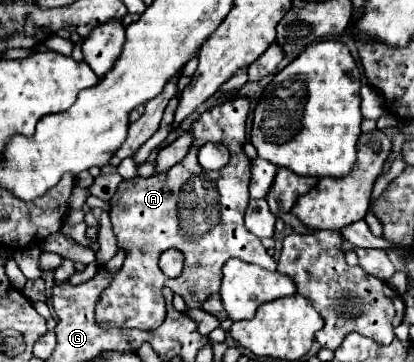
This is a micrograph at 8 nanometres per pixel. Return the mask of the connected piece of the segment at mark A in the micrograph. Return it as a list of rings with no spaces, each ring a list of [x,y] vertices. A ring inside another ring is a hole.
[[[237,97],[237,99],[225,101],[223,105],[211,107],[209,111],[201,113],[197,121],[193,121],[193,125],[191,125],[193,145],[181,163],[177,163],[169,171],[157,173],[149,179],[137,177],[137,179],[121,181],[121,185],[117,187],[115,195],[109,201],[109,205],[111,205],[109,215],[111,215],[113,231],[115,231],[117,241],[119,241],[119,249],[127,251],[127,259],[125,259],[125,265],[115,273],[109,287],[105,287],[105,291],[101,293],[101,299],[99,299],[97,309],[95,309],[97,325],[115,327],[115,329],[145,329],[145,331],[157,329],[165,321],[165,313],[167,313],[165,297],[161,291],[163,287],[175,289],[175,293],[181,295],[189,307],[193,307],[193,309],[201,307],[209,295],[219,291],[221,277],[223,277],[221,269],[223,269],[225,261],[231,257],[261,265],[269,271],[277,269],[277,261],[267,253],[261,239],[255,237],[253,233],[249,233],[249,229],[245,227],[245,221],[243,221],[245,209],[249,205],[249,175],[251,175],[249,173],[251,159],[243,151],[243,145],[247,143],[247,131],[245,131],[247,115],[249,115],[249,99],[247,97]],[[207,141],[227,141],[227,149],[231,153],[231,159],[219,171],[207,171],[197,163],[197,151]],[[171,247],[179,249],[185,255],[185,269],[177,279],[163,275],[163,271],[157,265],[159,255]],[[189,289],[195,289],[195,295],[191,295]]]

